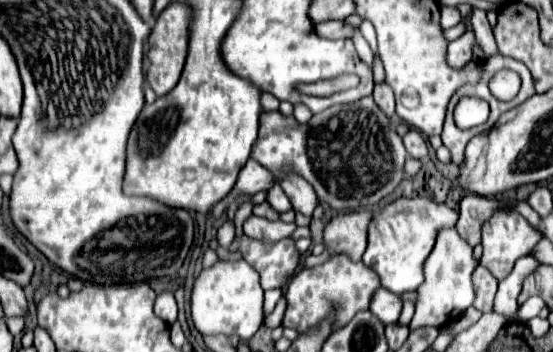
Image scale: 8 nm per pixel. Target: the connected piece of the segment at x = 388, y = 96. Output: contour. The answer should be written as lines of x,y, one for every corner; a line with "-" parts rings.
386,82
374,84
374,100
384,110
386,116
394,114
394,92
390,90
390,86

